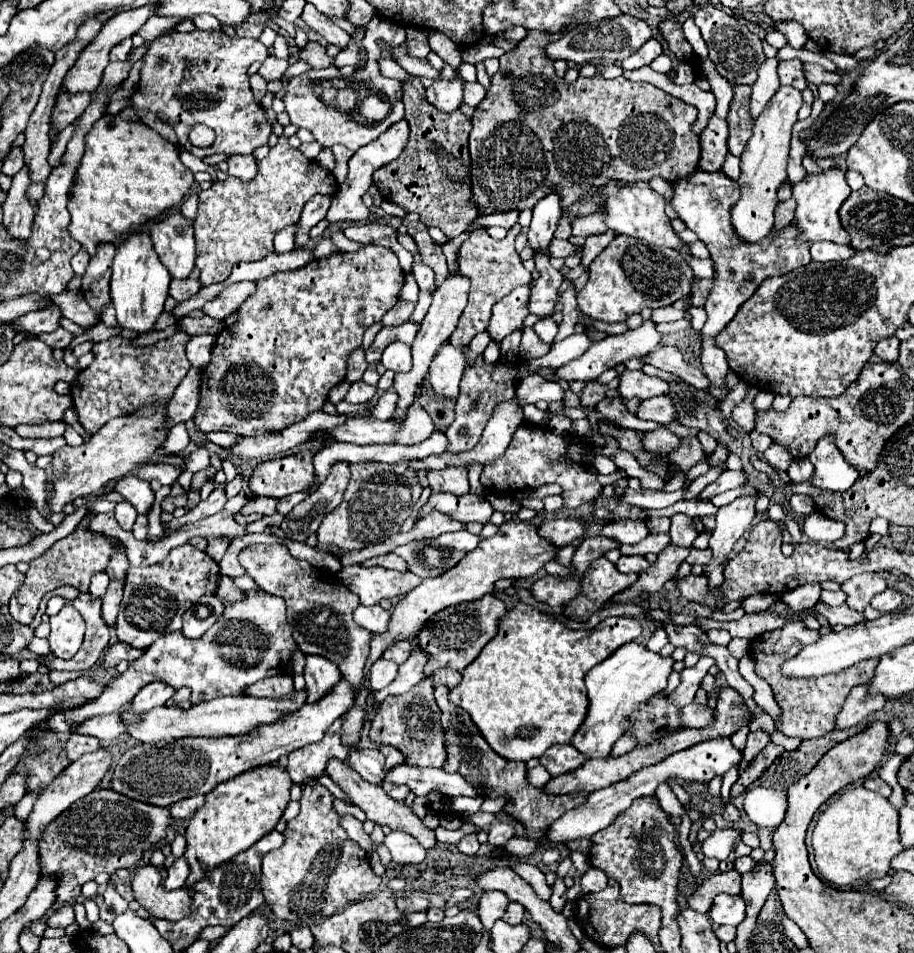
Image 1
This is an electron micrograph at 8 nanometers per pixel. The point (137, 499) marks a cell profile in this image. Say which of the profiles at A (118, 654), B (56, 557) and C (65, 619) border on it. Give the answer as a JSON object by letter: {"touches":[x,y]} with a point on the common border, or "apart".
{"A":"apart","B":"apart","C":"apart"}

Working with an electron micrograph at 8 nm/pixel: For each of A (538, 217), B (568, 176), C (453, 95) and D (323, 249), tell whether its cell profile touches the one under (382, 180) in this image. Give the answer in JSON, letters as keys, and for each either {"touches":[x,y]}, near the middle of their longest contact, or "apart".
{"A":"apart","B":{"touches":[470,168]},"C":{"touches":[435,106]},"D":"apart"}

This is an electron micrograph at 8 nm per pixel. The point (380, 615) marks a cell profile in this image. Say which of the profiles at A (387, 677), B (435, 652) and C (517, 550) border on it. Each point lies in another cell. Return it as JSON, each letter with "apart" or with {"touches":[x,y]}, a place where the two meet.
{"A":"apart","B":"apart","C":{"touches":[387,625]}}

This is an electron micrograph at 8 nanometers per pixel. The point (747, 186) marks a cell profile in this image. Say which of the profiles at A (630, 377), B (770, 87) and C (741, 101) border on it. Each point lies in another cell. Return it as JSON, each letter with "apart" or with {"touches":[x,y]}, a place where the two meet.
{"A":"apart","B":{"touches":[768,102]},"C":{"touches":[749,138]}}

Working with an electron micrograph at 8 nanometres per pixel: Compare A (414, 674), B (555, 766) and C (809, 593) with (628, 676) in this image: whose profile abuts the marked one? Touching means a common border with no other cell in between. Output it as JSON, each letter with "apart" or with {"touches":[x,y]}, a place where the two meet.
{"A":"apart","B":{"touches":[579,750]},"C":"apart"}

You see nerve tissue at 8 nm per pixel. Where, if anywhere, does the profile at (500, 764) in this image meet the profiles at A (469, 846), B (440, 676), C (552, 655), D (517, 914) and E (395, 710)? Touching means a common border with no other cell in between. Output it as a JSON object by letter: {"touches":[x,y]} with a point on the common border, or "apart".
{"A":"apart","B":{"touches":[443,685]},"C":{"touches":[479,730]},"D":"apart","E":{"touches":[441,726]}}

